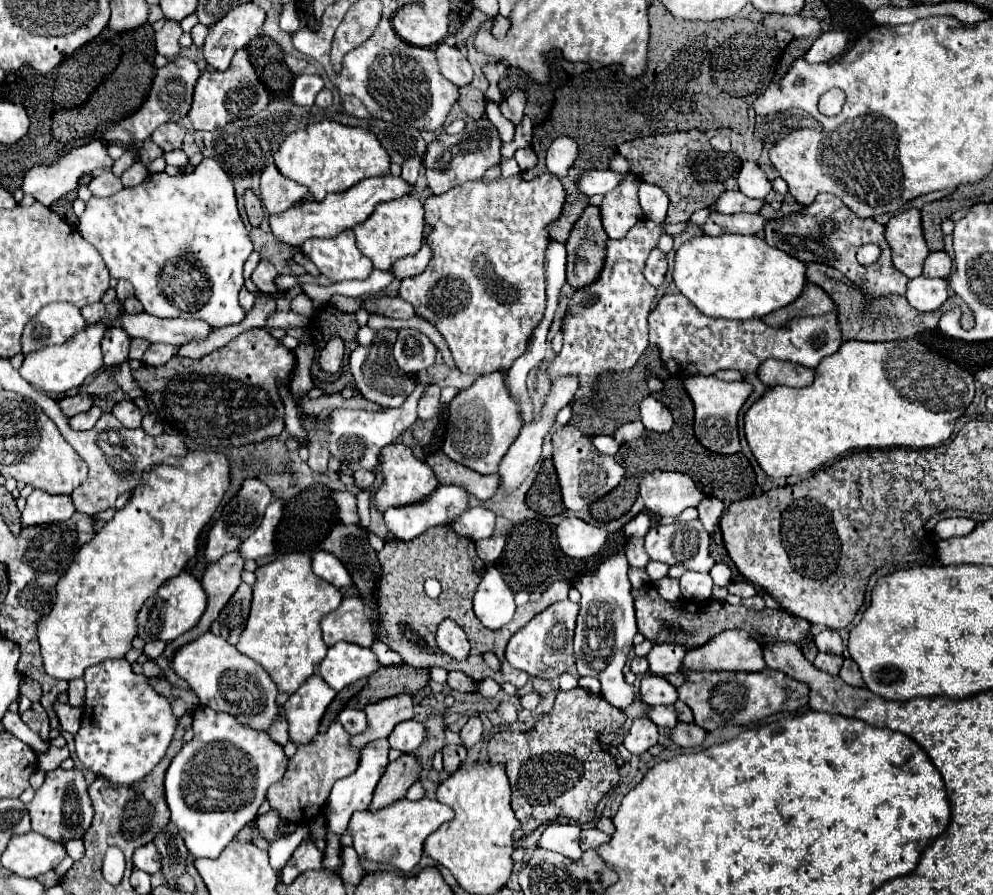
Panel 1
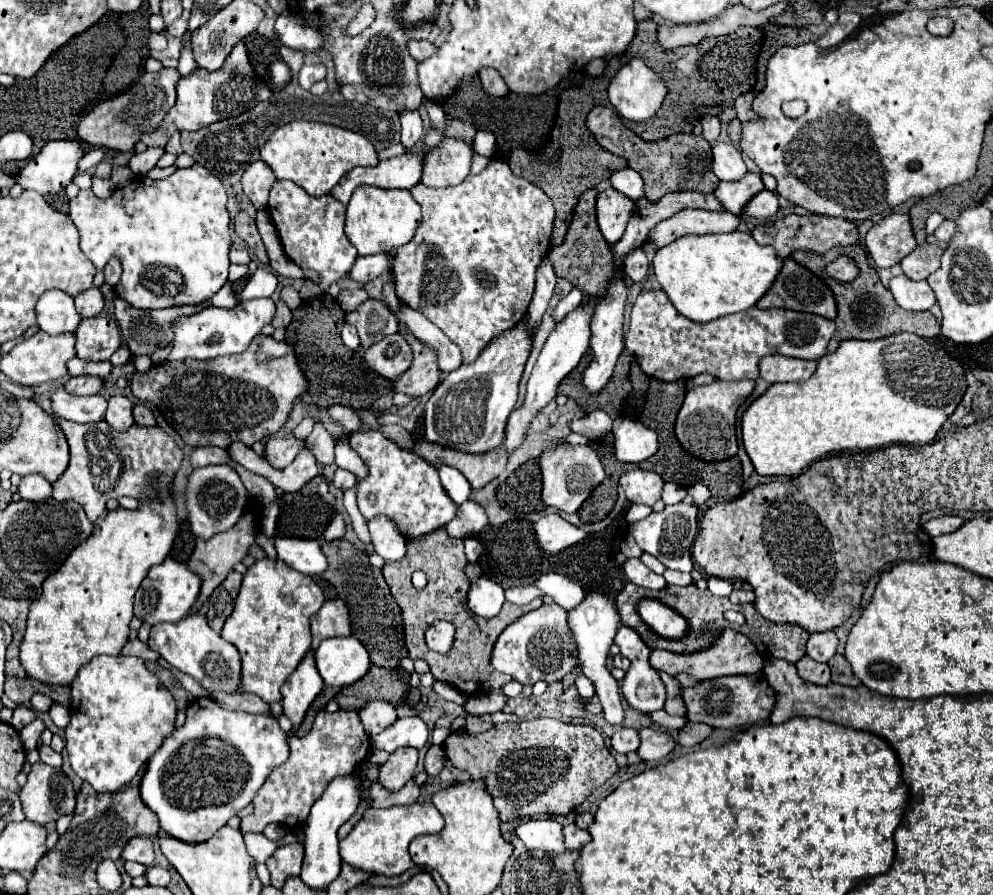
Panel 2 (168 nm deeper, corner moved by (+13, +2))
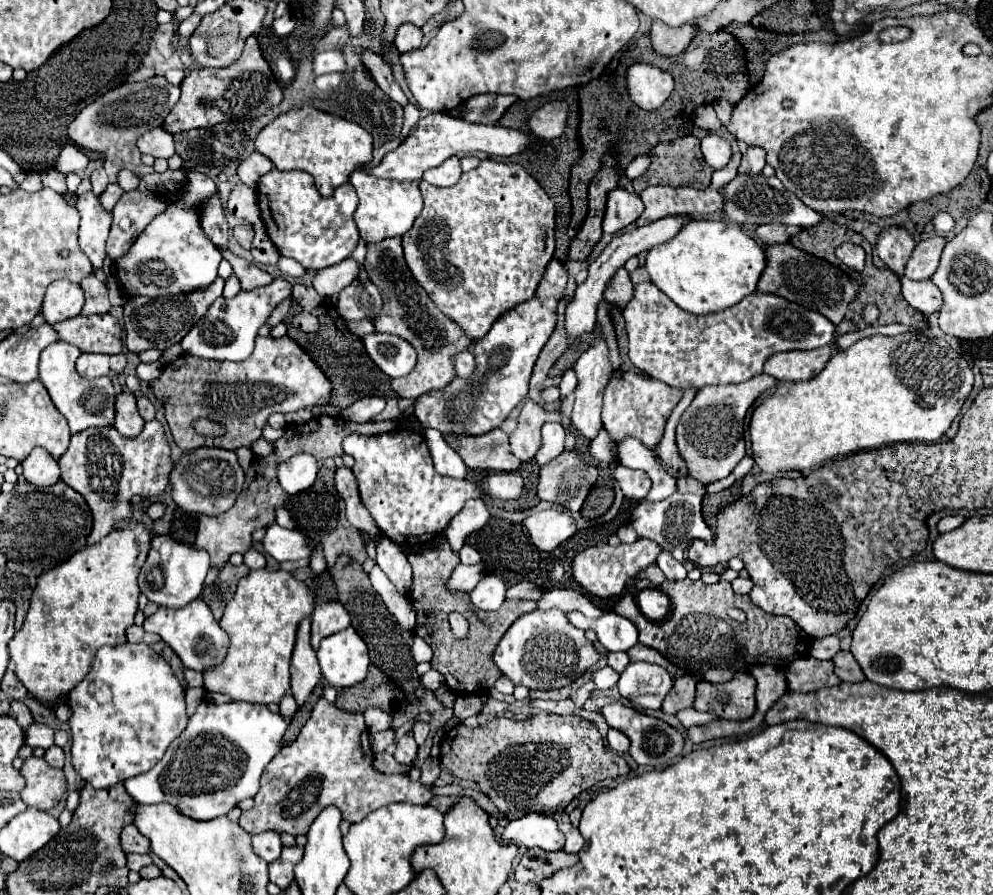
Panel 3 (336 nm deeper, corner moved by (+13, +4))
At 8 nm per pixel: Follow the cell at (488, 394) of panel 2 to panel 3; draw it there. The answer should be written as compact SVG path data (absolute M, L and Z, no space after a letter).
M559 259L549 261L533 299L503 313L493 323L493 329L489 329L481 341L475 341L473 353L477 357L477 371L467 379L455 377L453 383L441 391L429 391L417 397L415 415L421 425L459 435L479 435L497 429L509 411L527 397L533 365L557 325L557 303L563 297L565 285L565 265Z

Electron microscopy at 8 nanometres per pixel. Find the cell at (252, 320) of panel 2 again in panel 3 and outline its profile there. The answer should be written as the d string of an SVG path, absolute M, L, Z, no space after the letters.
M273 279L265 287L257 287L251 291L239 291L235 297L219 297L207 311L207 315L197 321L197 325L185 335L181 347L185 353L201 357L201 359L217 359L217 361L243 361L253 353L255 337L259 327L267 321L271 311L283 301L291 297L291 283L287 279Z

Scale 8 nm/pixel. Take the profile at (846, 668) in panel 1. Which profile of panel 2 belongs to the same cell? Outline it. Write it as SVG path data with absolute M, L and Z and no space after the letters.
M833 655L829 659L829 667L831 667L831 681L839 683L839 685L851 685L857 687L861 681L851 673L851 665L847 663L847 659L843 655Z

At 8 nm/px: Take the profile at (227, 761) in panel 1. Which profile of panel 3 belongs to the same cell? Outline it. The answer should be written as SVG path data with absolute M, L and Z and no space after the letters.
M203 701L163 759L153 769L127 779L123 787L137 803L153 805L165 801L191 819L207 821L227 815L241 799L255 797L263 769L281 749L285 729L285 719L279 713L271 713L265 705L243 701L215 705Z

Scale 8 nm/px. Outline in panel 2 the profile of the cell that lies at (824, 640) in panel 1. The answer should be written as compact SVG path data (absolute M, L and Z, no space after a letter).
M833 631L813 633L807 641L807 655L815 661L829 661L837 651L837 637Z

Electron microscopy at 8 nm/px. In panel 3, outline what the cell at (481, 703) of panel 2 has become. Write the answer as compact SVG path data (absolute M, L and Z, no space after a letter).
M457 695L455 705L453 705L453 711L455 711L453 715L459 721L463 721L471 715L477 715L481 711L485 699L487 699L487 695Z

